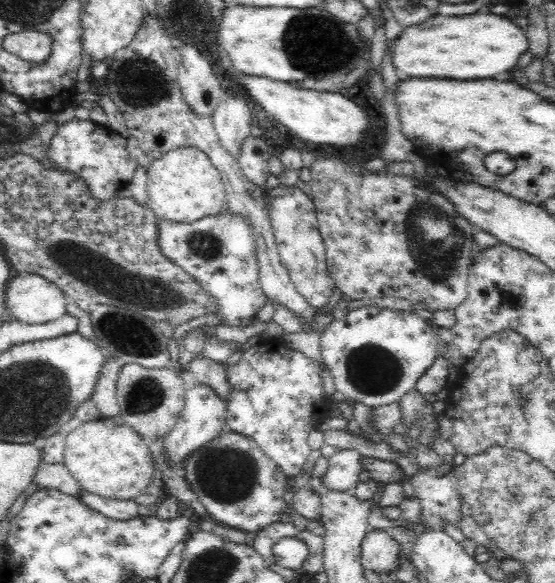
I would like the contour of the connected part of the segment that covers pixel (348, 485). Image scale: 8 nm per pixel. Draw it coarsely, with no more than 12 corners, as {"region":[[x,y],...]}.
{"region":[[340,450],[328,458],[323,485],[349,491],[359,484],[357,450]]}

